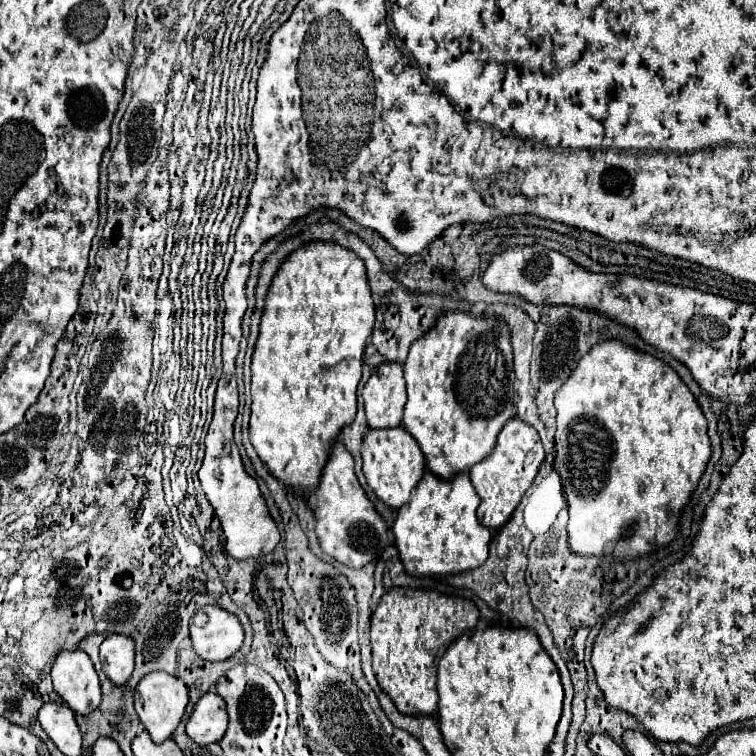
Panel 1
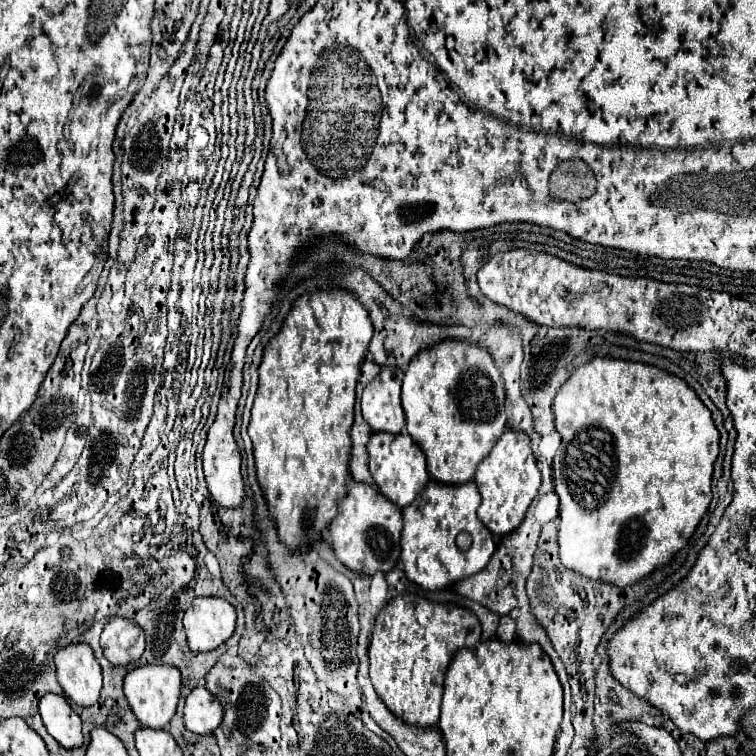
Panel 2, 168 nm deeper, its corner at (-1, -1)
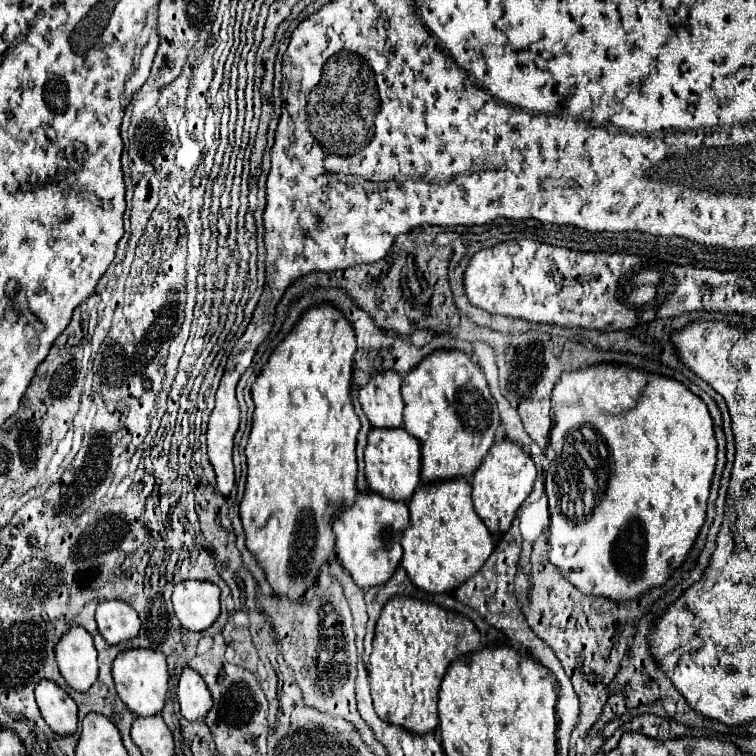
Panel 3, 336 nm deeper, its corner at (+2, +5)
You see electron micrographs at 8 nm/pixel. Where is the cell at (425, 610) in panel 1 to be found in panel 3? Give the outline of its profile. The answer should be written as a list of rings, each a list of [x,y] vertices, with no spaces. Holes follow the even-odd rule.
[[[403,596],[391,598],[377,620],[373,652],[367,666],[377,716],[411,734],[433,732],[439,724],[437,692],[447,666],[477,648],[479,630],[469,618],[433,602]]]

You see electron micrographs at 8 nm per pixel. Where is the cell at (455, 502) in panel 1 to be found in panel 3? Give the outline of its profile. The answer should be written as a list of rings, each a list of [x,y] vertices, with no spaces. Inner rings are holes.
[[[445,480],[419,486],[409,502],[409,512],[411,522],[401,538],[401,566],[409,580],[427,594],[443,594],[459,588],[481,570],[495,548],[491,532],[473,510],[471,484],[467,480]]]

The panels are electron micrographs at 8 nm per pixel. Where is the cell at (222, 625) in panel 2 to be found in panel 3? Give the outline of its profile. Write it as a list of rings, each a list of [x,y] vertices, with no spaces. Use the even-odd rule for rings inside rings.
[[[183,580],[173,586],[173,608],[181,626],[193,632],[209,628],[219,616],[219,588],[213,582]]]

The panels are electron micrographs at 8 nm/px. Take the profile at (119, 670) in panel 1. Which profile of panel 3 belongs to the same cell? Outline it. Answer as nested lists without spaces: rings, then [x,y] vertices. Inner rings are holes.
[[[103,600],[95,610],[95,622],[99,634],[109,642],[117,644],[123,640],[131,640],[139,630],[139,616],[131,604],[123,600]]]

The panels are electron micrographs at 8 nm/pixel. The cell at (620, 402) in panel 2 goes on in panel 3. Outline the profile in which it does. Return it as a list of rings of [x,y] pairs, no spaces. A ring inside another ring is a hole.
[[[597,364],[583,370],[563,372],[559,384],[553,388],[551,394],[551,410],[555,424],[551,428],[549,446],[545,450],[545,456],[549,460],[549,466],[545,470],[545,492],[549,496],[549,516],[551,516],[549,562],[557,568],[557,572],[565,580],[569,580],[581,594],[587,596],[605,596],[609,600],[629,602],[643,596],[651,588],[663,586],[671,578],[673,570],[687,560],[707,516],[707,498],[715,470],[717,442],[713,432],[713,420],[707,412],[705,402],[673,378],[647,374],[641,370],[633,370],[629,366]]]

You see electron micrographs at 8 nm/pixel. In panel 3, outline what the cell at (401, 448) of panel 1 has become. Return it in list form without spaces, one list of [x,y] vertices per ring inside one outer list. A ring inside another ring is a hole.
[[[371,428],[365,446],[365,476],[369,488],[389,500],[409,500],[419,486],[421,474],[421,448],[419,440],[413,438],[405,428]]]

